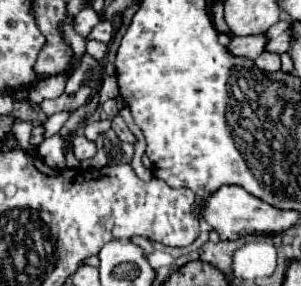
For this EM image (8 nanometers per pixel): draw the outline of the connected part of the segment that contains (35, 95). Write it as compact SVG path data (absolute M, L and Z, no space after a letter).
M55 76L55 78L47 78L47 80L39 80L33 85L29 92L29 100L33 104L39 104L47 98L57 98L61 96L65 90L65 76Z

